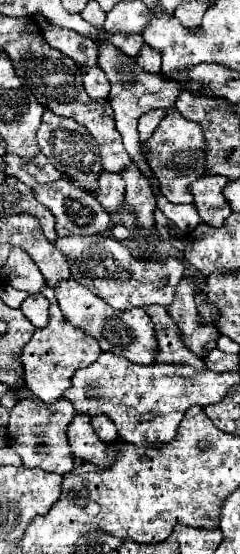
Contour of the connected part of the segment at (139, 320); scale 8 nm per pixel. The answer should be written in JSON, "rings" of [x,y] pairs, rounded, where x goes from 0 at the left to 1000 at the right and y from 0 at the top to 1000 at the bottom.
{"rings":[[[308,502],[258,505],[242,513],[233,542],[242,542],[267,570],[292,581],[308,581],[325,592],[358,596],[358,603],[375,603],[408,614],[425,635],[467,635],[467,639],[517,643],[558,657],[600,657],[600,661],[650,657],[658,617],[650,617],[650,603],[642,603],[642,585],[633,585],[625,570],[600,563],[600,556],[550,556],[525,563],[475,560],[467,552],[425,545],[425,538],[392,534],[358,516],[342,516],[333,509],[308,509]]]}

